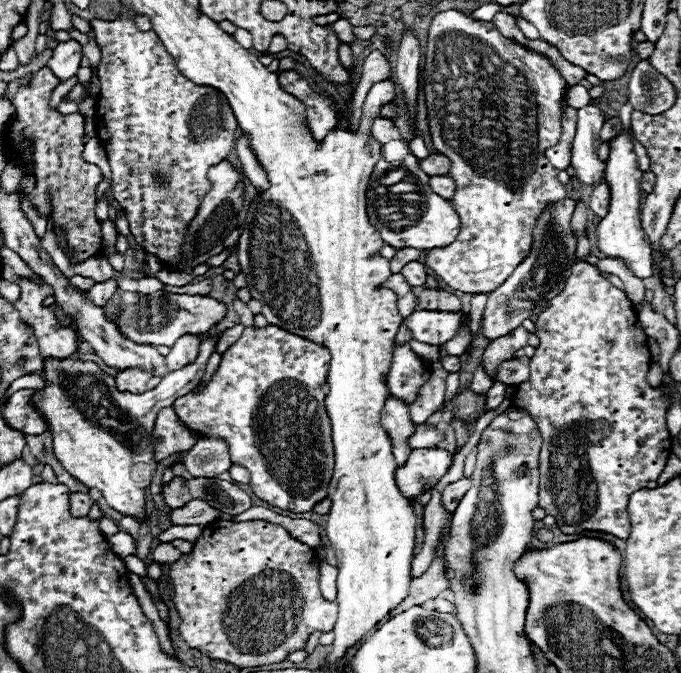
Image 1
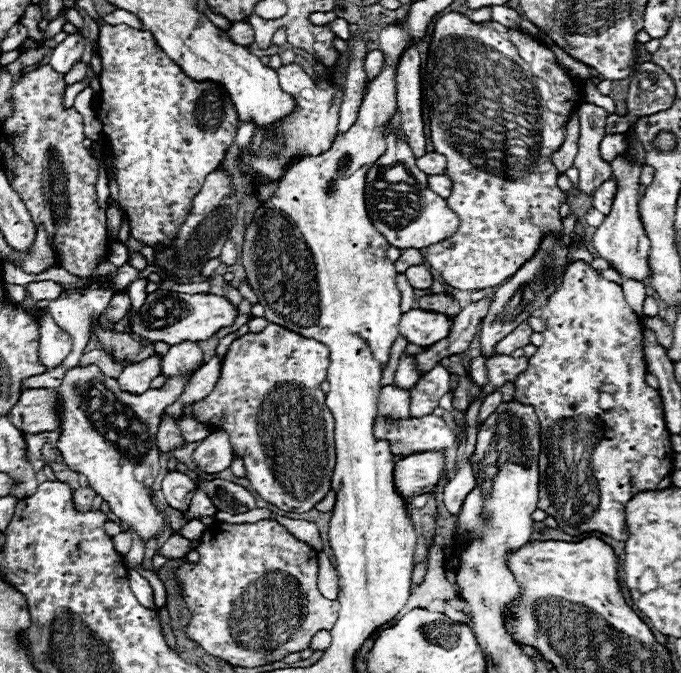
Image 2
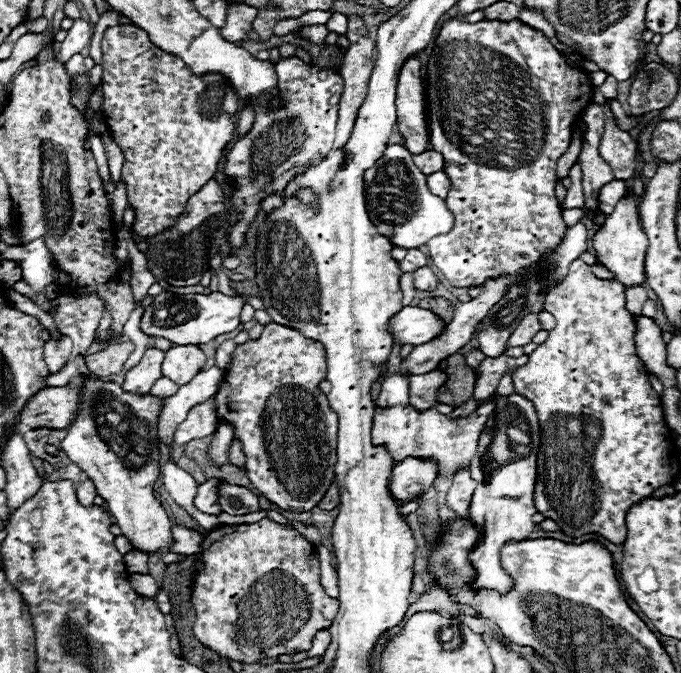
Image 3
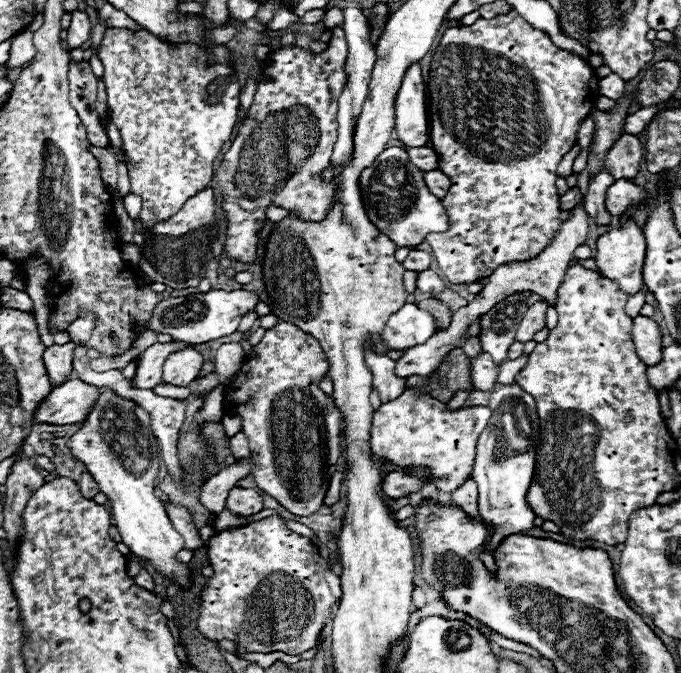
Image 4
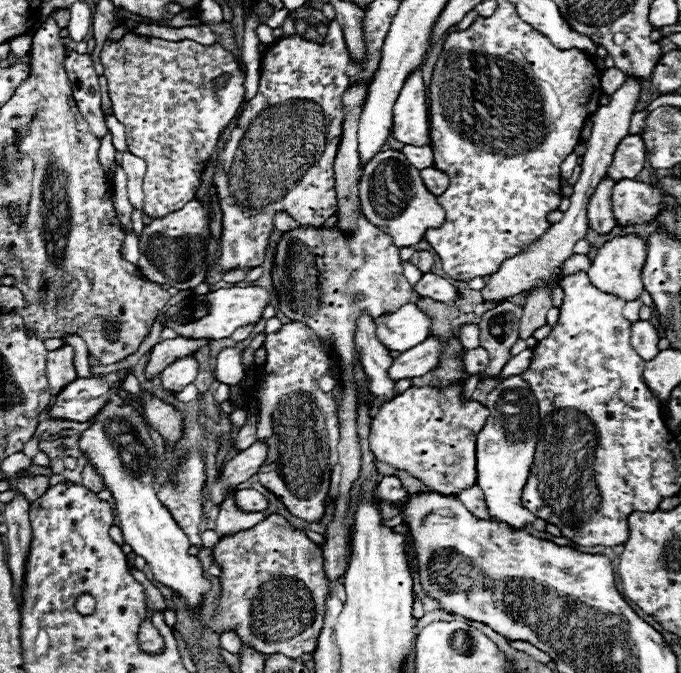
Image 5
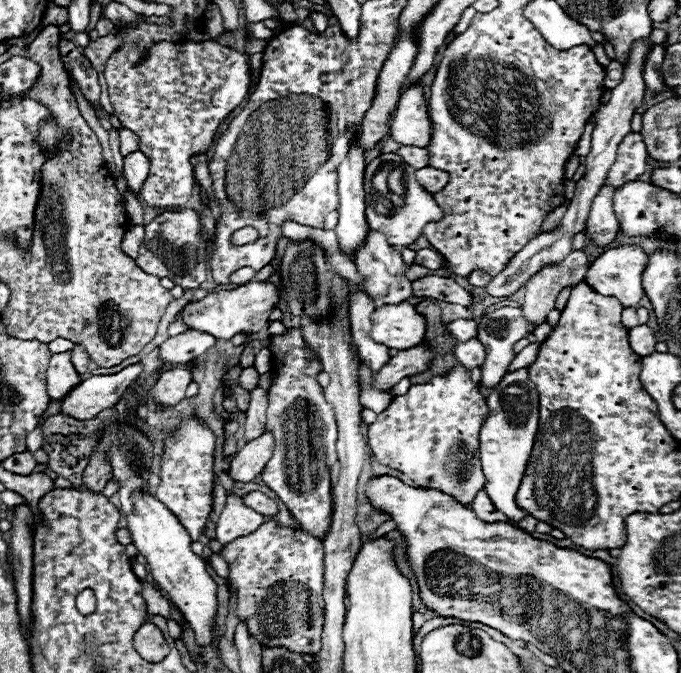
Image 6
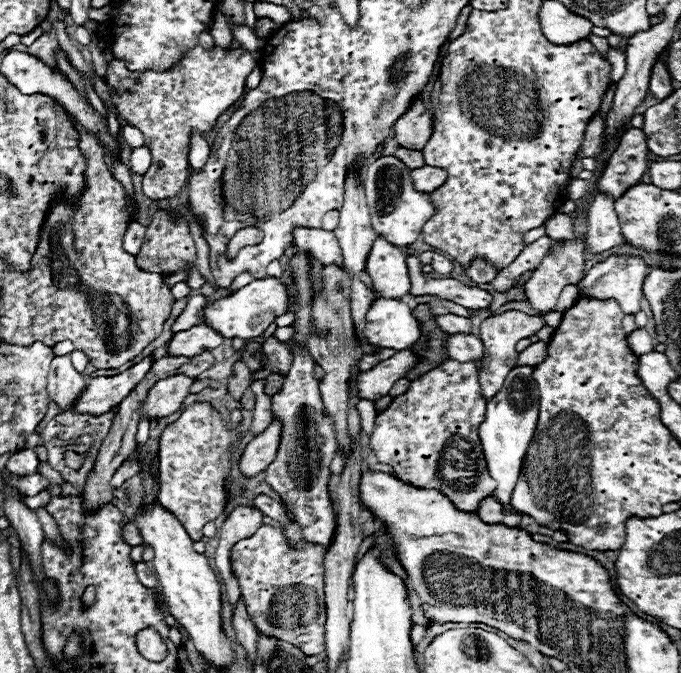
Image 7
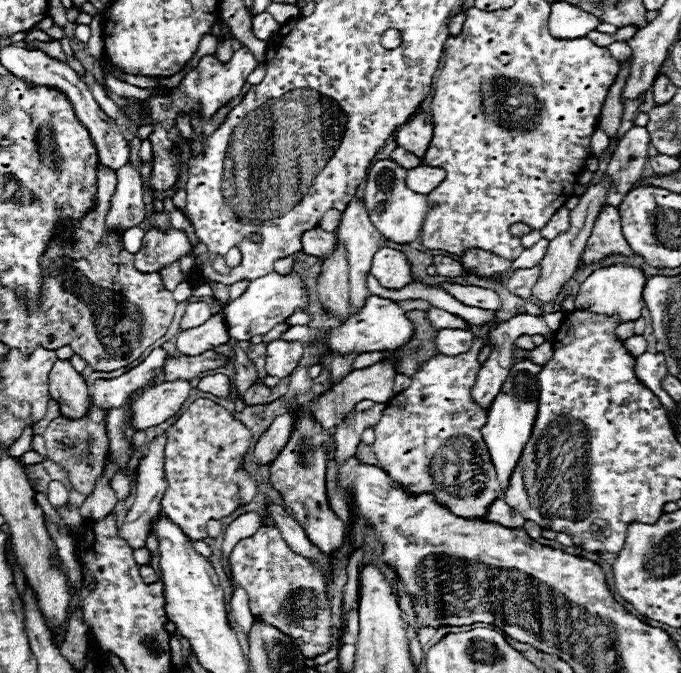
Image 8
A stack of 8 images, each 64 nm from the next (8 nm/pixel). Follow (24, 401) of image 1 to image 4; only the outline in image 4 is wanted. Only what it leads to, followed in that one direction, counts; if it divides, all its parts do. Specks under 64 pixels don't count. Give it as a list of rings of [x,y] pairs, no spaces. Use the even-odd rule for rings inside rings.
[[[72,378],[50,390],[50,394],[38,404],[32,422],[54,426],[82,422],[84,416],[94,406],[96,396],[98,396],[96,386]]]

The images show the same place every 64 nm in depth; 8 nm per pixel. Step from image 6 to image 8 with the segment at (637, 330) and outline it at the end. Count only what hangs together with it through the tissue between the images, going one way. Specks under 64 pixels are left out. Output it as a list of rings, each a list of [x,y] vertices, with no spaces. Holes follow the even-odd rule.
[[[640,334],[640,336],[630,336],[626,342],[624,342],[624,348],[628,348],[628,352],[632,352],[632,356],[640,356],[640,354],[644,354],[646,350],[648,350],[648,340]]]

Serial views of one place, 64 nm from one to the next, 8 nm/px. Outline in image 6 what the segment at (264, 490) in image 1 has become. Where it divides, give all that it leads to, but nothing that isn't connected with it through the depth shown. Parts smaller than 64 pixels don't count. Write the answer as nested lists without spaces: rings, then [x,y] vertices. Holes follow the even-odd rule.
[[[288,328],[282,336],[270,336],[270,352],[274,356],[274,380],[268,390],[268,410],[266,410],[266,424],[264,432],[272,432],[274,436],[274,454],[270,462],[260,472],[262,482],[278,494],[278,498],[286,504],[290,514],[302,524],[302,530],[310,532],[316,538],[322,538],[330,524],[330,476],[324,462],[324,444],[330,442],[336,436],[336,422],[332,406],[326,402],[322,388],[316,380],[318,372],[322,370],[322,364],[318,362],[318,356],[308,346],[308,342],[302,336],[300,328]]]

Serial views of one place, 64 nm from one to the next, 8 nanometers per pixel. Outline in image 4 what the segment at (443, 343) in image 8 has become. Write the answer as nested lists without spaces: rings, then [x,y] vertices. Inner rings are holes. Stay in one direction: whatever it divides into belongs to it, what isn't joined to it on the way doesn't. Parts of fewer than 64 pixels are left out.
[[[480,352],[480,356],[474,358],[470,364],[472,364],[474,390],[484,390],[484,392],[492,390],[492,386],[496,384],[498,372],[500,372],[500,364],[494,364],[486,352]]]

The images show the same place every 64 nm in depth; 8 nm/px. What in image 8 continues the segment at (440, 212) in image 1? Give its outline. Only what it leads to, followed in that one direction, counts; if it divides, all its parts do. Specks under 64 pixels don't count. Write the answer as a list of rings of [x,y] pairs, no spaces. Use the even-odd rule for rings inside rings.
[[[378,160],[368,168],[366,174],[366,188],[364,188],[364,204],[370,212],[370,220],[374,228],[390,242],[396,244],[410,244],[418,238],[426,212],[428,202],[424,194],[416,194],[406,186],[406,170],[394,160]]]

